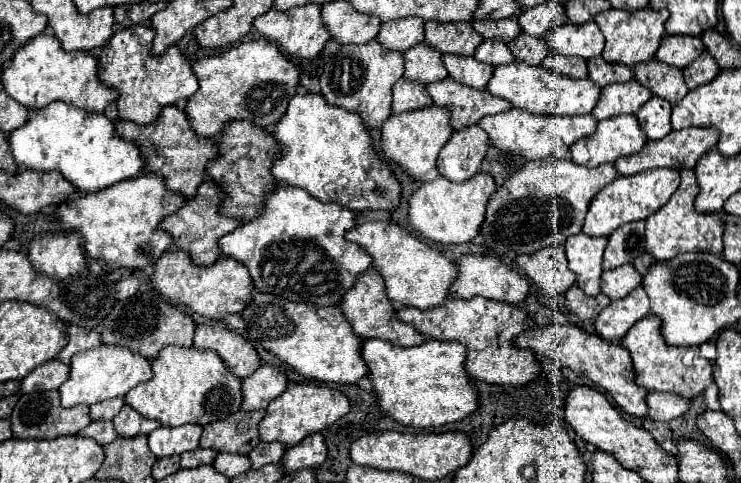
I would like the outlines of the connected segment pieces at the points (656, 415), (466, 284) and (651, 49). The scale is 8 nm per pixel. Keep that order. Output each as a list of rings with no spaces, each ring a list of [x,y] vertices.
[[[648,393],[646,395],[646,405],[648,405],[648,417],[654,421],[670,421],[674,417],[680,417],[682,413],[688,411],[690,401],[672,395],[672,393]]]
[[[462,255],[456,261],[458,275],[454,279],[454,285],[450,285],[448,295],[454,299],[470,299],[474,295],[502,301],[502,303],[522,303],[524,297],[528,295],[530,283],[516,271],[512,271],[508,265],[504,265],[496,257],[480,257],[480,255]]]
[[[650,7],[640,11],[622,11],[622,9],[608,9],[604,13],[598,13],[594,21],[598,23],[600,31],[606,37],[606,45],[602,51],[602,57],[608,63],[624,63],[628,67],[634,67],[638,63],[646,63],[654,57],[660,39],[664,37],[664,21],[668,19],[668,11],[654,11]]]

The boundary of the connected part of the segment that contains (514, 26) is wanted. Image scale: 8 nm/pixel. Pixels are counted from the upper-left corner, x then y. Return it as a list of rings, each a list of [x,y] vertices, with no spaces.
[[[516,15],[506,17],[506,19],[498,19],[498,21],[482,19],[482,21],[472,21],[472,27],[484,39],[500,39],[504,43],[510,43],[520,33],[520,25],[516,19],[518,19]]]

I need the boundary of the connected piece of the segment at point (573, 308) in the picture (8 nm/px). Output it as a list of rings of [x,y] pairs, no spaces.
[[[572,285],[566,291],[566,307],[570,313],[574,313],[580,321],[584,319],[596,319],[600,315],[600,311],[610,303],[610,299],[606,295],[596,295],[596,297],[586,297],[582,293],[582,289],[578,289],[576,285]]]

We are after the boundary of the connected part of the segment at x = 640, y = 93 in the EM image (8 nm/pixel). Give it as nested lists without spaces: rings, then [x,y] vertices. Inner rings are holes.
[[[636,81],[606,85],[600,93],[600,101],[592,115],[596,119],[616,117],[620,113],[638,113],[638,109],[652,97],[652,93]]]

